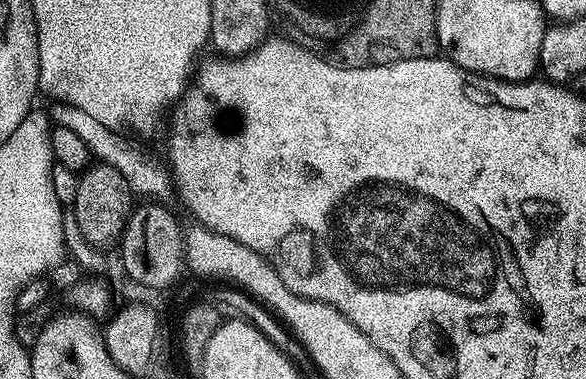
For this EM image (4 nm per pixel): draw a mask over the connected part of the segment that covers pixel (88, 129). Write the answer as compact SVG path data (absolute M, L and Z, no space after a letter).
M52 102L49 107L49 118L52 124L70 129L72 133L77 133L77 137L81 137L81 141L85 141L85 145L91 150L92 156L98 162L115 167L117 173L121 173L121 177L125 177L125 181L129 185L129 189L136 196L148 195L146 198L151 201L163 201L163 198L173 189L173 175L170 170L167 171L155 159L143 155L143 151L132 141L126 134L109 129L105 125L101 125L101 121L96 121L94 117L89 117L89 113L81 113L81 109L77 109L68 103Z

